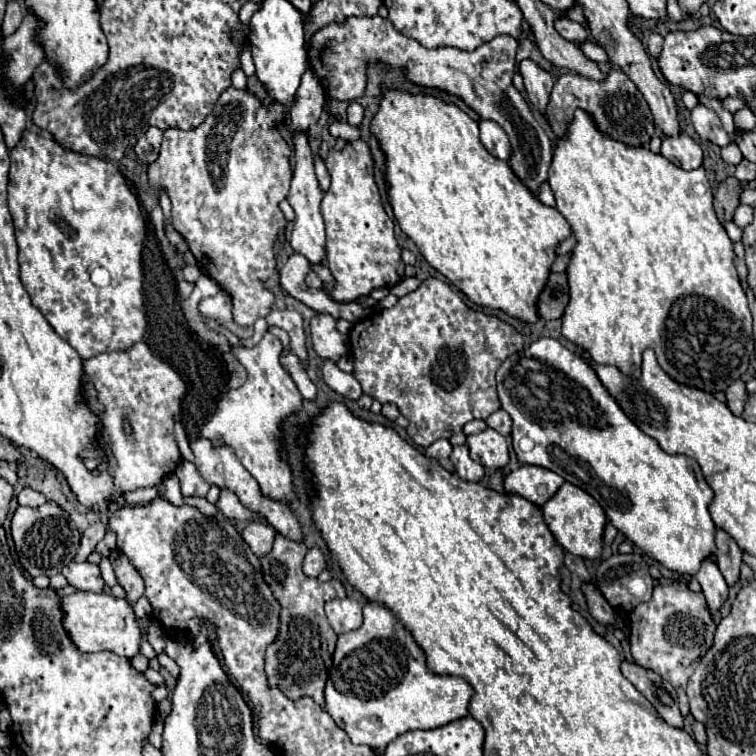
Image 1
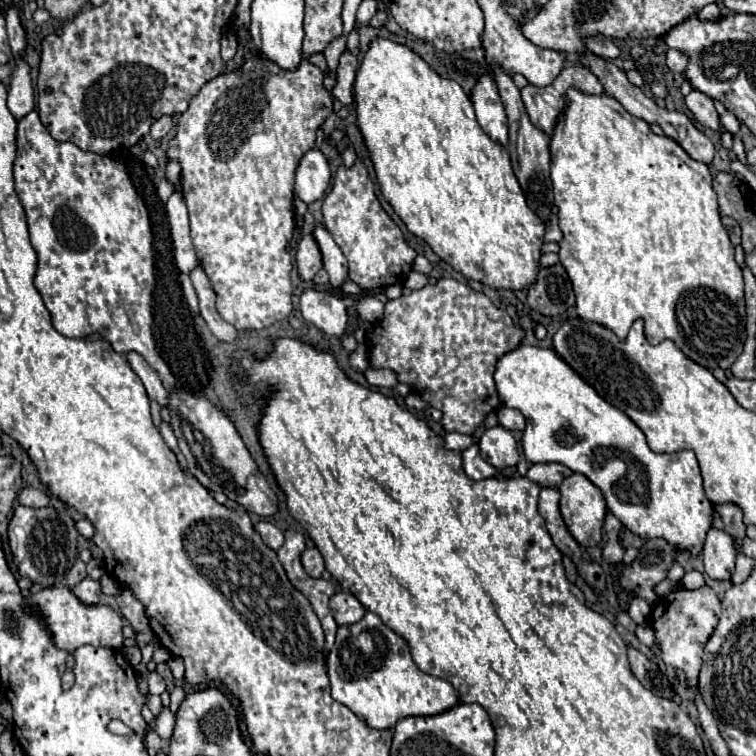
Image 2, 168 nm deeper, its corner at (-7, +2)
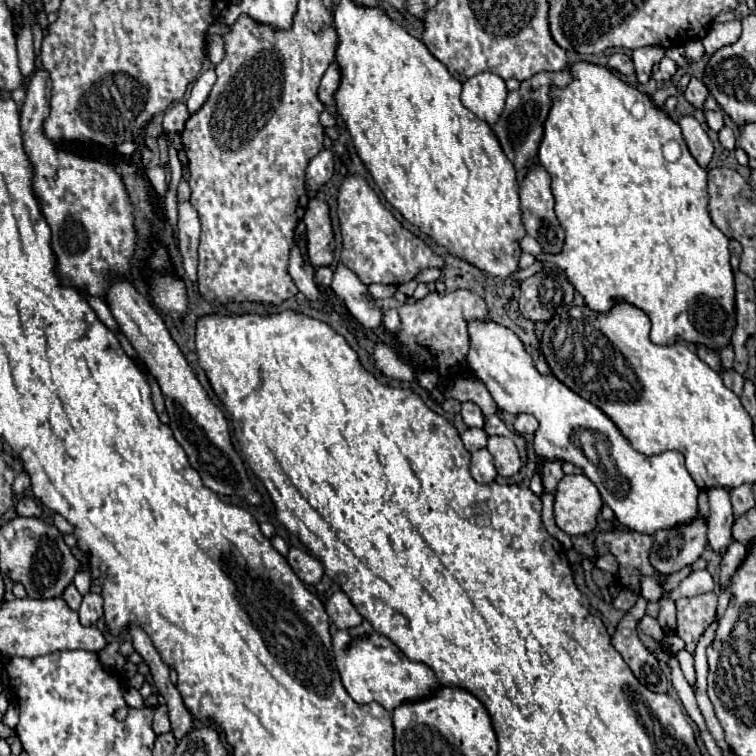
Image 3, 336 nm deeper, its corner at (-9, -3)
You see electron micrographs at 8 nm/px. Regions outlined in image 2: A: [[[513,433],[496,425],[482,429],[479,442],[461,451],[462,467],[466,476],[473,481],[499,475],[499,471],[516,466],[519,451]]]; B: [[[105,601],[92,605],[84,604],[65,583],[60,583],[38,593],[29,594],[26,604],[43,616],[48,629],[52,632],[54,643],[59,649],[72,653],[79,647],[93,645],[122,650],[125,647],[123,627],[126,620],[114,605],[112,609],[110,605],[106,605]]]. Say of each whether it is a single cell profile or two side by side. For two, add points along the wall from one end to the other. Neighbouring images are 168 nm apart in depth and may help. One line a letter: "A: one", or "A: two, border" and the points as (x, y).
A: two, border (477, 443), (479, 454), (498, 471)
B: one

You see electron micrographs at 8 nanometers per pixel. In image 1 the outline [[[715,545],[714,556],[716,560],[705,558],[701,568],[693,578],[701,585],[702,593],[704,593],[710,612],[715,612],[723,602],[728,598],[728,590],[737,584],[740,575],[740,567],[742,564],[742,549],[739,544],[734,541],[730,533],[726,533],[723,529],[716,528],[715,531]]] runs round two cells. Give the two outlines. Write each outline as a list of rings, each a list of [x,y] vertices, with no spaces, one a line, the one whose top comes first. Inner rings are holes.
[[[716,528],[715,531],[715,545],[716,564],[725,577],[729,588],[733,588],[739,580],[743,551],[739,548],[739,544],[734,541],[733,536],[730,536],[730,533],[719,528]]]
[[[705,558],[701,568],[693,578],[701,585],[710,612],[713,613],[721,608],[723,602],[728,598],[729,586],[719,570],[716,560]]]

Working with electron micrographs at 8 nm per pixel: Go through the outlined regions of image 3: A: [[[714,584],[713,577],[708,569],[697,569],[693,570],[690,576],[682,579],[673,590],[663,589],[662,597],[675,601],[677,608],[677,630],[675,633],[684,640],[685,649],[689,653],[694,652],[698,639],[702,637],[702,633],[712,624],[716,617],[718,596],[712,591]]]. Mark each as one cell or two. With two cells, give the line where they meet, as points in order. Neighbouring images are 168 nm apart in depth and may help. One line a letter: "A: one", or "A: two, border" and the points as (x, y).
A: two, border (711, 591), (679, 597), (674, 600)

